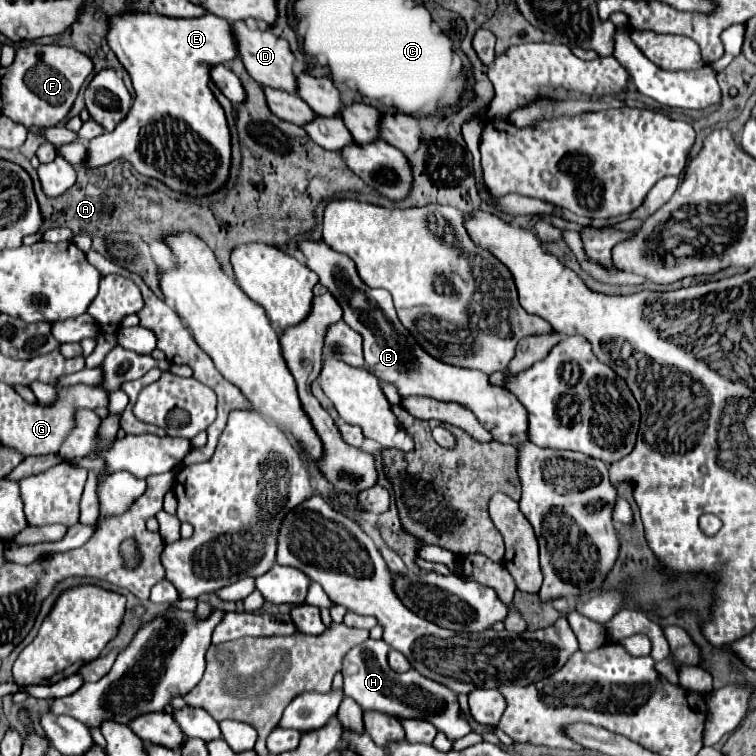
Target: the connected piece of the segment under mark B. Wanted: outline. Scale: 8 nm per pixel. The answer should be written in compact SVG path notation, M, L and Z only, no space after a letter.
M300 239L298 243L298 249L302 251L302 255L306 257L306 267L312 269L318 277L320 277L320 283L336 297L336 301L340 303L344 315L342 319L362 335L364 339L364 359L366 359L366 367L368 371L372 371L380 381L386 381L386 383L394 383L400 391L402 397L408 397L408 395L426 395L426 397L432 397L432 399L438 399L438 401L456 401L456 403L462 403L466 405L470 411L476 413L478 421L494 435L496 441L500 443L510 443L510 445L516 445L516 443L522 443L526 441L526 427L528 427L528 413L524 411L522 403L510 393L510 391L504 391L502 387L494 387L488 383L488 375L486 373L480 373L476 369L460 369L460 367L454 367L454 365L446 365L434 357L430 357L416 341L414 337L404 329L404 325L400 323L400 319L396 317L396 309L392 305L392 297L388 291L384 289L372 289L368 287L360 277L358 277L358 271L356 271L356 265L354 261L348 257L348 255L342 255L338 251L334 251L330 245L326 245L324 239L320 241L314 241L314 239Z

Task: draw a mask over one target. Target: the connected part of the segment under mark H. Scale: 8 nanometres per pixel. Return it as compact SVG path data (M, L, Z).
M368 639L360 647L354 647L344 659L344 695L352 697L364 711L376 709L398 719L424 719L432 723L440 733L444 733L450 741L468 735L472 729L460 717L460 705L454 691L448 687L430 681L422 675L398 675L390 669L386 661L386 653L390 647L380 639Z

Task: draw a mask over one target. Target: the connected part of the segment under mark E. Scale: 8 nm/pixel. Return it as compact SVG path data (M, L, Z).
M124 13L110 19L106 39L128 71L136 97L126 119L114 131L88 143L82 165L100 167L114 159L124 159L140 175L160 179L170 189L194 197L220 189L230 169L230 131L224 111L208 87L208 67L238 57L228 21L212 13L194 19Z

